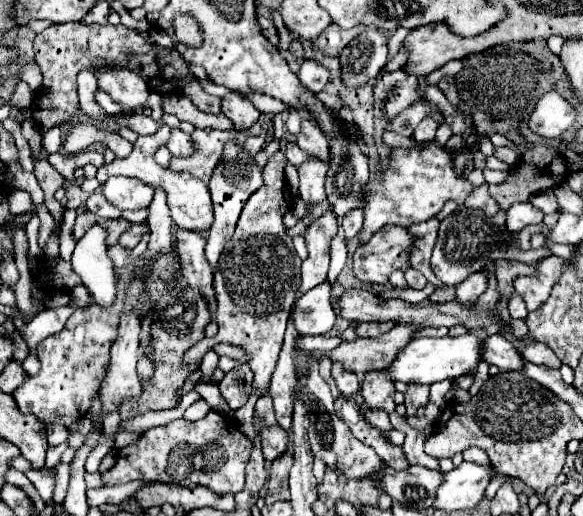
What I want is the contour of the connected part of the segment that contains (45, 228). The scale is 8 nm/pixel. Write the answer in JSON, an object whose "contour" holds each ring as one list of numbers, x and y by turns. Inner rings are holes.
{"contour":[[40,204,40,206,38,206,36,214,38,214,38,218,40,218,40,228,38,228,38,244,44,248,44,244,46,244,48,236,52,234,52,230,54,230,56,226,54,226,54,220,52,220,52,216,50,216,50,212,48,212,48,208,46,208,44,204]]}

